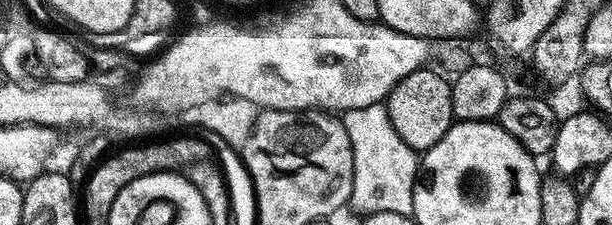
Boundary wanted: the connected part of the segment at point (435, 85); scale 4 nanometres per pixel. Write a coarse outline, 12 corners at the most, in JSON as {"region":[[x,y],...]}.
{"region":[[413,70],[384,103],[400,140],[431,150],[456,121],[451,83]]}

